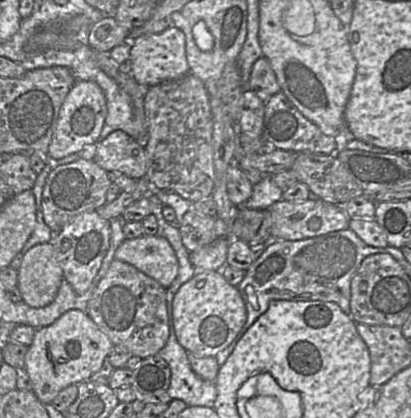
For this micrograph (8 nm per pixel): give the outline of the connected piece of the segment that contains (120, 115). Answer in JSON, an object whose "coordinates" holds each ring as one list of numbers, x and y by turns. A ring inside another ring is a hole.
{"coordinates":[[91,57,88,65,79,62,78,72,74,72,73,76,75,81,96,82,104,92,107,115,101,129,100,139,104,139,115,130,122,130,135,140,139,138,139,133,134,128,131,97,103,70,98,68]]}

